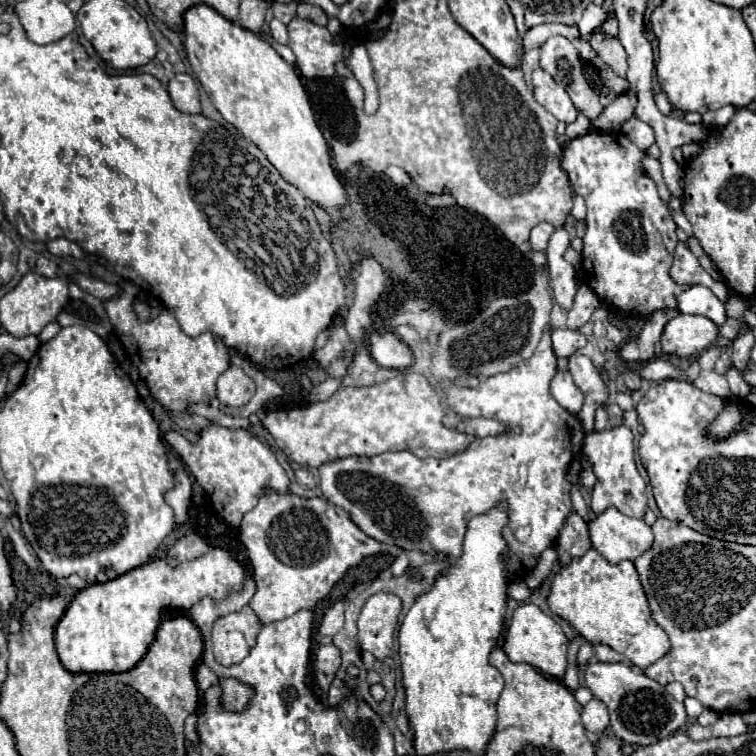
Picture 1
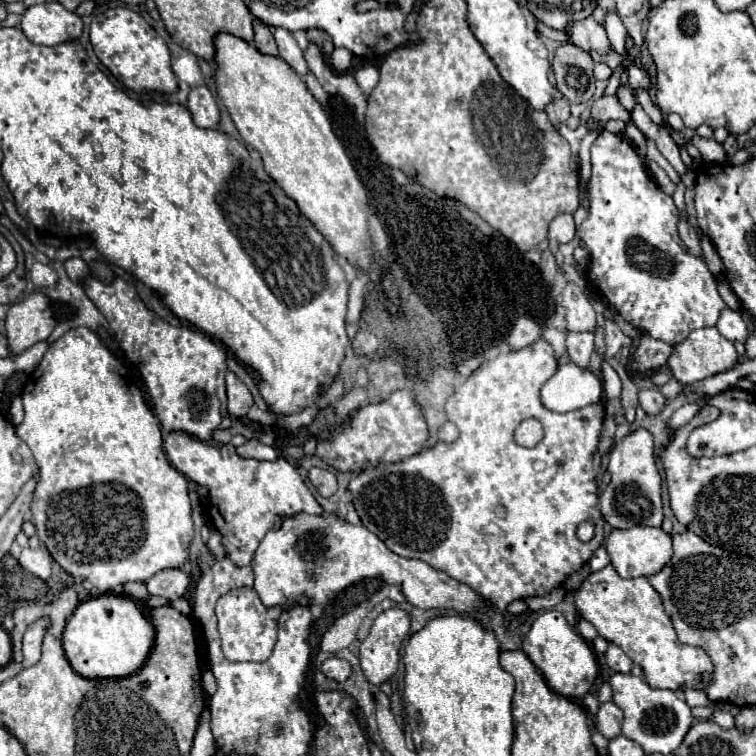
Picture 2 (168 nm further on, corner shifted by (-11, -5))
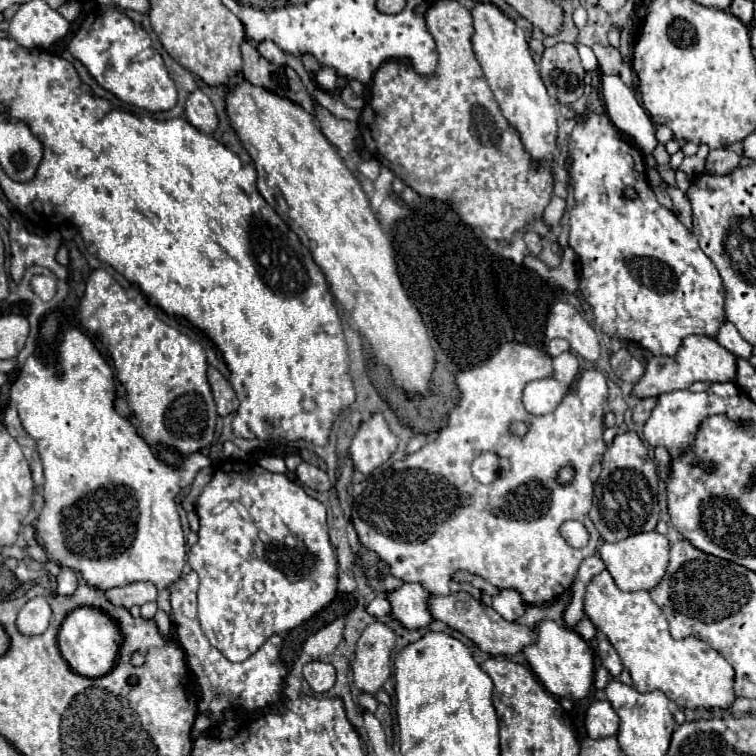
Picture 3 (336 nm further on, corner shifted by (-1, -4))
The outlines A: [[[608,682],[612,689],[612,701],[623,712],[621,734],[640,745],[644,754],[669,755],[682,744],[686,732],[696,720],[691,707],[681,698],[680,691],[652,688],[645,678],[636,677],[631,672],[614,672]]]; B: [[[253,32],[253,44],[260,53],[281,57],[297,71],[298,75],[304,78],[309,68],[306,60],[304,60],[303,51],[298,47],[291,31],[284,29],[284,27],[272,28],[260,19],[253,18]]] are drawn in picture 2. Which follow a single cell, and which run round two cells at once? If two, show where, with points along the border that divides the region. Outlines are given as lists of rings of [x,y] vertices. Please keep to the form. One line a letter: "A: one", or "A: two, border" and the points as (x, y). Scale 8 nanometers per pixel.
A: one
B: two, border (272, 28), (273, 39), (279, 55)

